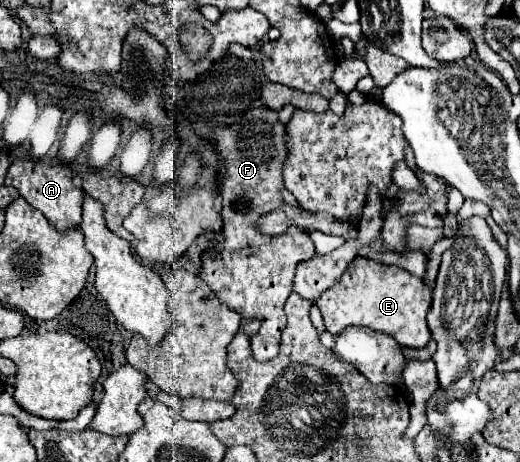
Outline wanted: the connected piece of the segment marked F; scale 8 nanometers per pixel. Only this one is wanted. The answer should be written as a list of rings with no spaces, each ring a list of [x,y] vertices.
[[[257,107],[247,109],[247,113],[241,115],[241,121],[235,121],[227,127],[215,127],[215,145],[219,151],[221,165],[225,169],[223,173],[223,241],[209,253],[203,253],[203,267],[201,277],[211,289],[219,295],[219,299],[229,305],[231,309],[239,311],[243,317],[257,317],[261,319],[261,329],[251,337],[251,349],[253,357],[257,361],[269,361],[279,353],[281,333],[285,329],[285,311],[283,305],[293,289],[293,275],[295,267],[301,261],[307,261],[315,255],[315,245],[309,239],[309,235],[299,227],[289,227],[281,235],[265,235],[257,227],[257,219],[271,213],[273,209],[283,207],[283,165],[287,159],[287,133],[285,125],[279,121],[277,111],[269,107]]]

